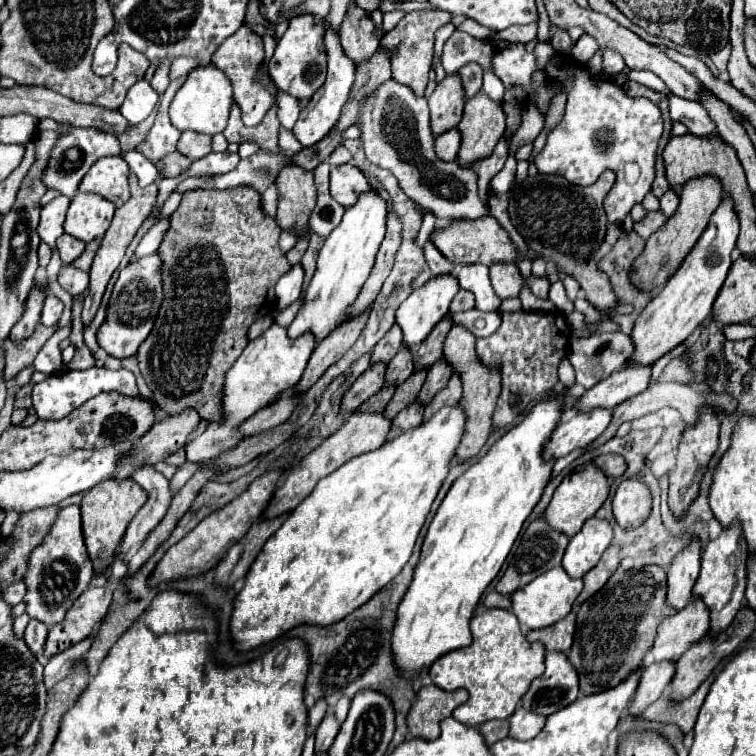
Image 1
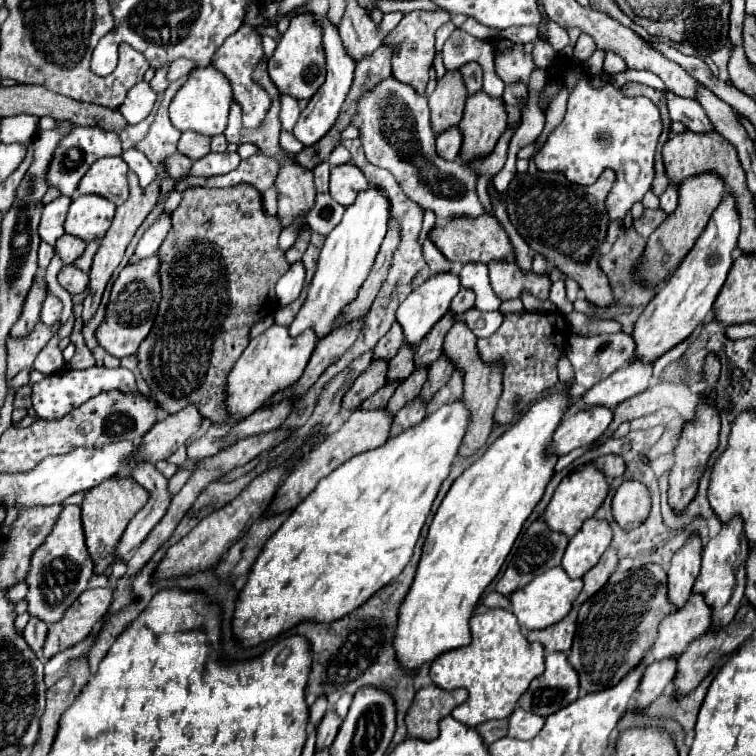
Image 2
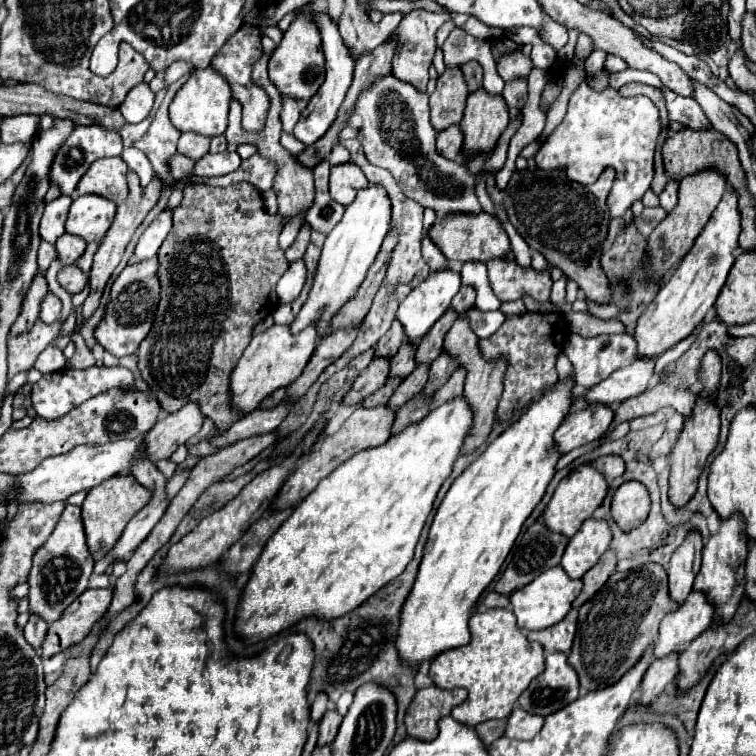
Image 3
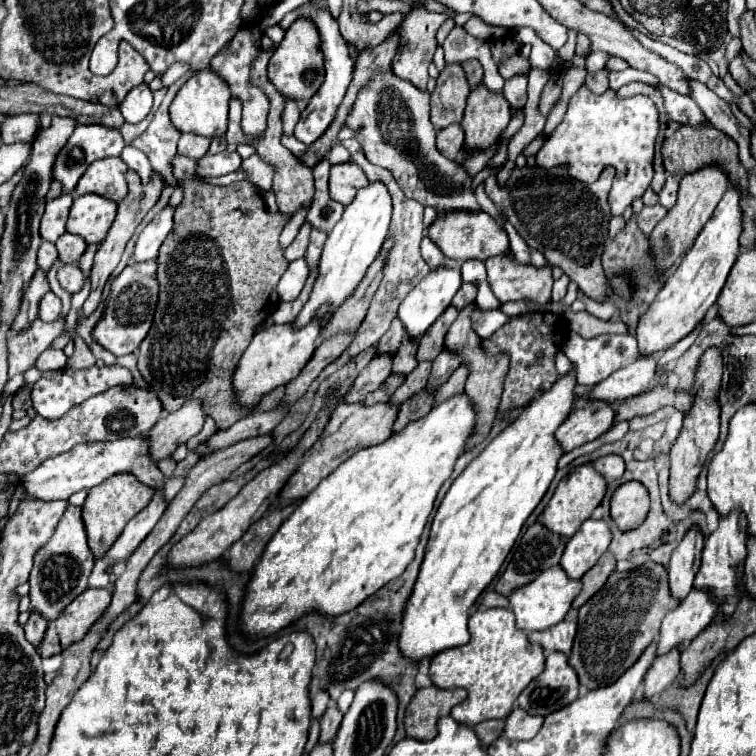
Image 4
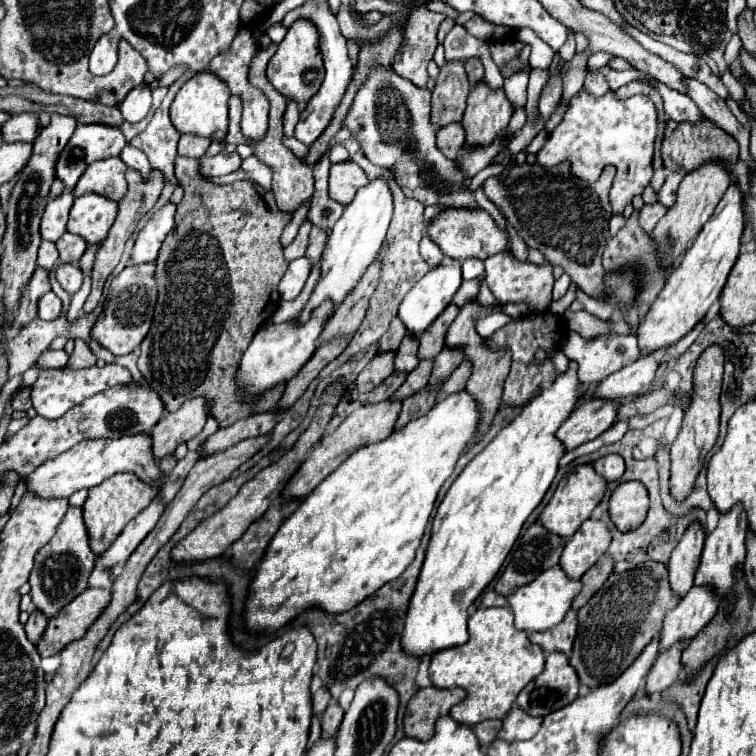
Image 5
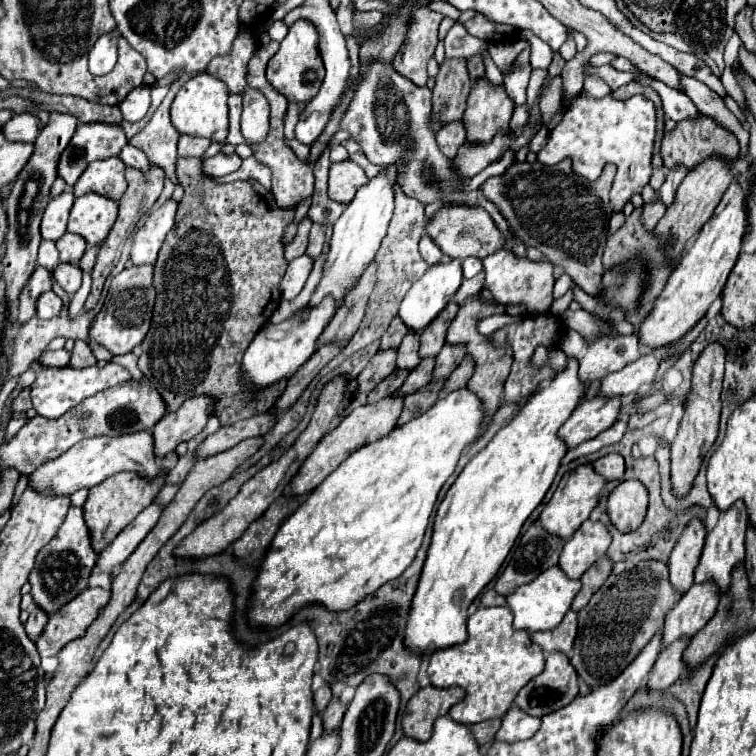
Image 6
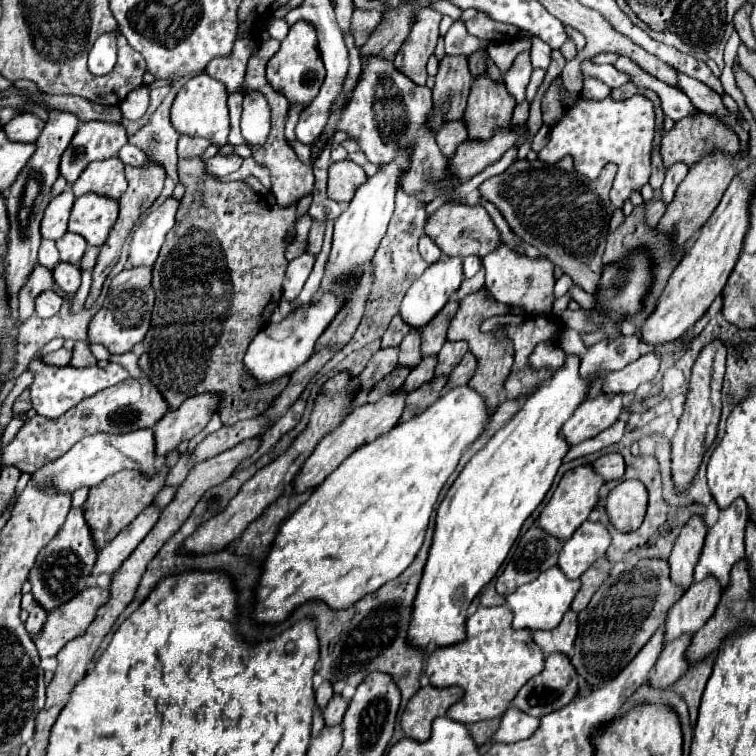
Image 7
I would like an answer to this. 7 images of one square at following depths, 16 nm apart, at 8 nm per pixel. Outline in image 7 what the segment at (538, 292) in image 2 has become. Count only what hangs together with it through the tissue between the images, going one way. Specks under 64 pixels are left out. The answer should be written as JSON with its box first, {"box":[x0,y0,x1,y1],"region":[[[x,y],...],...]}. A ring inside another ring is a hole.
{"box":[484,246,554,316],"region":[[[500,246],[496,252],[488,254],[484,260],[486,270],[486,288],[494,296],[494,300],[512,306],[524,306],[526,314],[532,316],[548,316],[552,312],[554,302],[554,264],[546,258],[530,260],[528,256],[518,256],[512,248]]]}

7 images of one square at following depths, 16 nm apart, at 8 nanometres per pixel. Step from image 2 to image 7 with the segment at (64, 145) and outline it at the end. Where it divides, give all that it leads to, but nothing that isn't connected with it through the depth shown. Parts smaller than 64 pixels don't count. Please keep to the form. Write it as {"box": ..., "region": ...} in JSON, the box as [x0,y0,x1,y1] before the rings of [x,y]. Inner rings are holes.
{"box":[60,122,126,184],"region":[[[82,122],[72,138],[72,144],[60,158],[60,176],[66,178],[68,184],[74,184],[90,162],[116,156],[126,142],[122,124]]]}

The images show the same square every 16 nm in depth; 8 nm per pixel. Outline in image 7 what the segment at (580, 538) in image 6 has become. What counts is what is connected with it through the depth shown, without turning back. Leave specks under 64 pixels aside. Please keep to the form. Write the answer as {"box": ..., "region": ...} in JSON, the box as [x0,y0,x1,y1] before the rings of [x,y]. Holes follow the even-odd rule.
{"box":[558,520,610,578],"region":[[[586,520],[564,544],[558,566],[568,578],[580,578],[610,546],[610,534],[602,522]]]}

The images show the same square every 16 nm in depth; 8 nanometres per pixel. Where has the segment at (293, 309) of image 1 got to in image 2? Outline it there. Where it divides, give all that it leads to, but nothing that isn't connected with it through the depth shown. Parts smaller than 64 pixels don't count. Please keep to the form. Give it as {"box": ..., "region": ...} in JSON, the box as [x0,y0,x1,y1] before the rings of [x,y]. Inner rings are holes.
{"box":[273,286,308,326],"region":[[[308,286],[303,288],[299,298],[295,300],[292,304],[289,304],[284,308],[279,308],[277,312],[273,315],[274,322],[279,325],[289,326],[293,322],[300,308],[302,307],[302,304],[304,304],[307,291]]]}

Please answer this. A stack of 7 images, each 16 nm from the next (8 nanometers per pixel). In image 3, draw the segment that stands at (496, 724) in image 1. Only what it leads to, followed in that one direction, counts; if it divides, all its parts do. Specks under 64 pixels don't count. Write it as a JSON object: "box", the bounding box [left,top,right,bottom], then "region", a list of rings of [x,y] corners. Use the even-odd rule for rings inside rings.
{"box":[476,720,506,746],"region":[[[488,720],[488,722],[482,722],[482,724],[476,726],[476,732],[482,738],[482,742],[486,746],[490,746],[494,740],[498,740],[498,738],[504,736],[504,732],[506,732],[506,720]]]}

